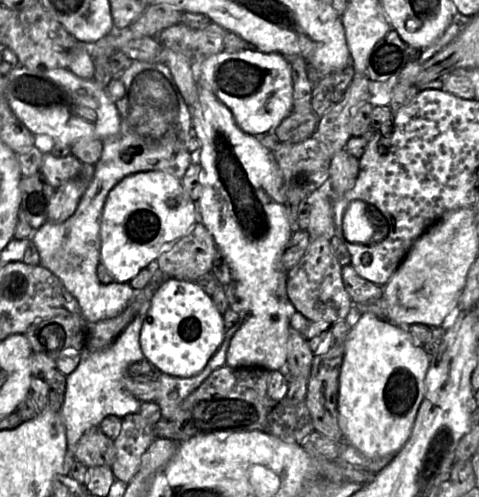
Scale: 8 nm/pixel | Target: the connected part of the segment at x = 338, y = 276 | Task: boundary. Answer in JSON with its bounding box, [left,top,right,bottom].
[287,236,354,322]

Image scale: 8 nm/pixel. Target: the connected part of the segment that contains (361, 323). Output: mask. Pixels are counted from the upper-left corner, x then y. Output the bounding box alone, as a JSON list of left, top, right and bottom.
[338,313,431,458]

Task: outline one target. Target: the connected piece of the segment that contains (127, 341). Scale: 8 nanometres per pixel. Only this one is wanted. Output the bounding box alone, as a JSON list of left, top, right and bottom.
[60,317,144,476]

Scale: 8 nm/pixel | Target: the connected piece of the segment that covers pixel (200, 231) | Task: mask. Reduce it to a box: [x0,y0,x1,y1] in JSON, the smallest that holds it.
[158,223,217,281]

